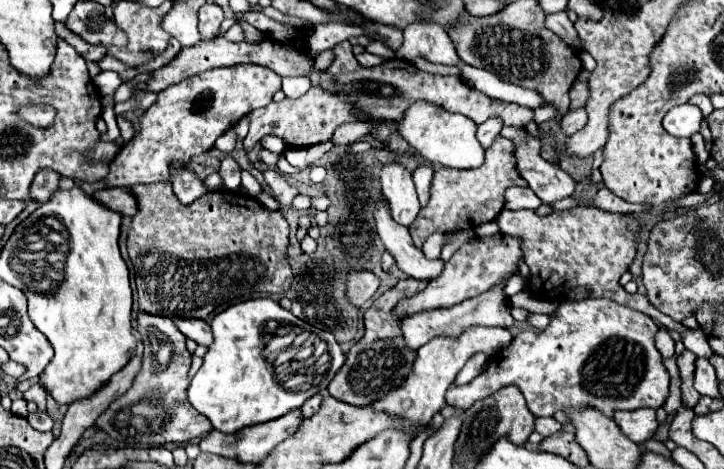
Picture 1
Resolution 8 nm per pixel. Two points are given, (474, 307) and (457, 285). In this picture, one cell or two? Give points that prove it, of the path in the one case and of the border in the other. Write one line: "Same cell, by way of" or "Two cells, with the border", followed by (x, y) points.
Two cells, with the border (427, 311), (451, 308), (464, 300), (468, 300), (468, 298), (479, 296), (482, 292), (492, 288), (493, 285), (498, 284), (498, 282), (504, 281)

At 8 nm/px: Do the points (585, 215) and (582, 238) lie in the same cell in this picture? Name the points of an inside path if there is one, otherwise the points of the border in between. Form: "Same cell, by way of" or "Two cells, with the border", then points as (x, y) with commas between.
Same cell, by way of (584, 227)

